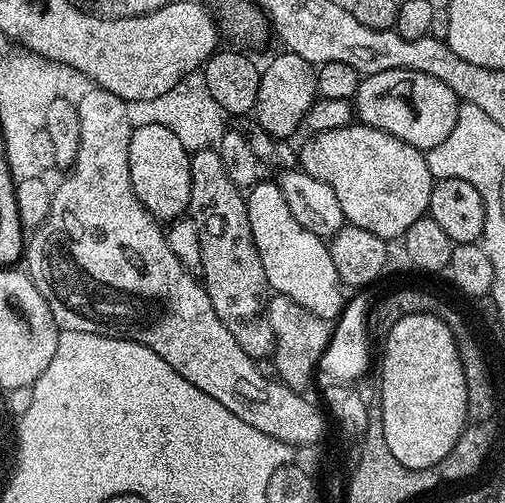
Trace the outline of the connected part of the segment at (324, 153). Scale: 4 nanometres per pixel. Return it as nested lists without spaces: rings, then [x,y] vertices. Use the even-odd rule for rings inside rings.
[[[357,123],[339,127],[335,131],[314,133],[308,139],[310,141],[299,149],[300,168],[307,175],[319,179],[319,183],[327,183],[327,187],[335,191],[335,199],[339,199],[339,207],[343,207],[343,215],[348,224],[363,227],[363,231],[371,231],[371,235],[401,239],[407,227],[415,223],[415,219],[428,214],[435,179],[427,167],[427,159],[422,150],[395,139],[390,133]]]

